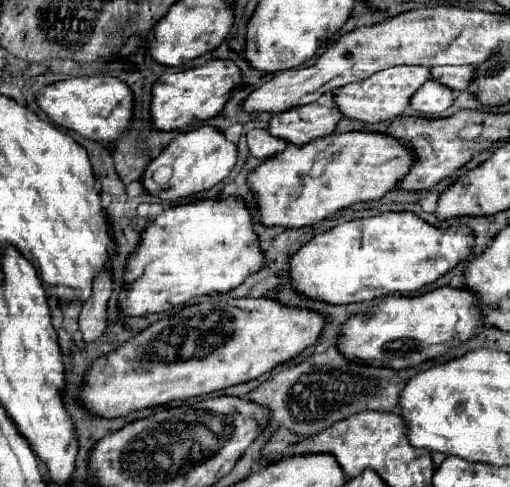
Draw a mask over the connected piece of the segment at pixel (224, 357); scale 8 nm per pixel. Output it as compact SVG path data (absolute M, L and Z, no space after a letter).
M225 297L221 301L203 301L197 305L189 305L177 311L173 317L165 317L149 325L135 339L121 345L117 351L97 359L87 369L79 399L95 415L121 417L145 407L207 395L219 389L227 389L231 385L253 381L263 373L269 373L273 367L297 357L309 345L317 343L319 335L327 325L329 317L325 317L323 313L301 307L289 307L271 297Z

